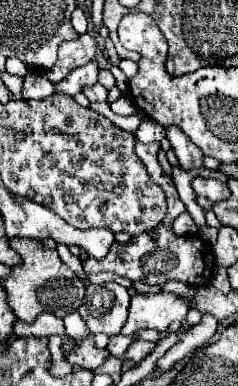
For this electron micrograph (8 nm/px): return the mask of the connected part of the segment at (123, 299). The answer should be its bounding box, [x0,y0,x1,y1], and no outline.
[78,282,130,334]

